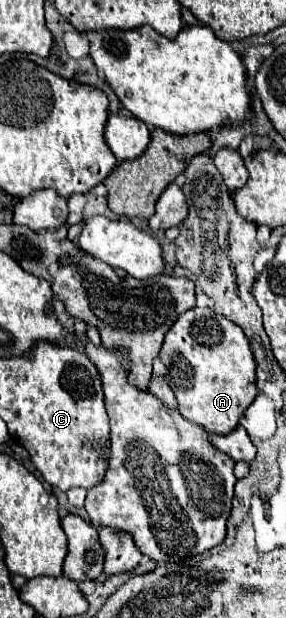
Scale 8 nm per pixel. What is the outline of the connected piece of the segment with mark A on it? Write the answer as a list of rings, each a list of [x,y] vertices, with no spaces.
[[[200,308],[184,312],[166,332],[160,358],[170,370],[166,378],[178,400],[180,414],[208,432],[232,432],[258,394],[250,342],[240,326],[220,314],[206,314]]]

